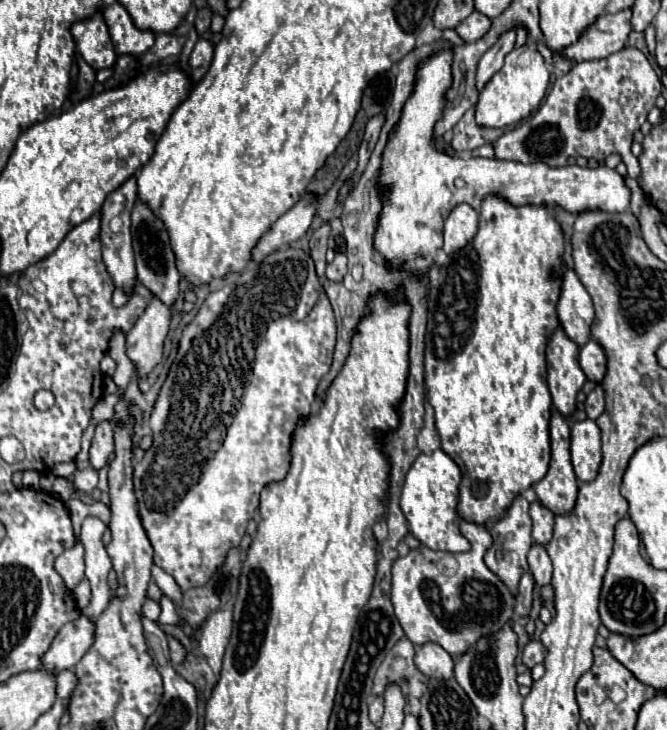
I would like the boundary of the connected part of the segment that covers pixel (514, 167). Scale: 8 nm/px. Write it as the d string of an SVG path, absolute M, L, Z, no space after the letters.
M439 49L427 59L419 61L417 73L415 73L415 85L409 95L409 99L403 105L401 117L395 123L395 127L389 133L385 151L383 151L383 163L381 173L377 179L377 189L383 193L383 209L379 211L379 229L375 229L375 251L381 255L385 267L389 271L409 271L415 277L425 277L435 265L437 265L437 251L443 247L443 223L447 215L456 205L469 203L475 211L479 211L479 205L483 197L495 193L505 197L513 205L561 205L563 209L571 213L581 213L587 209L601 209L607 213L621 213L629 209L631 201L631 189L625 183L625 179L609 167L597 167L597 169L585 169L579 165L567 165L567 167L549 167L543 163L513 163L513 161L493 161L493 159L459 159L449 157L445 153L439 153L433 145L433 129L439 117L443 117L443 109L447 105L447 89L453 85L451 77L451 49Z

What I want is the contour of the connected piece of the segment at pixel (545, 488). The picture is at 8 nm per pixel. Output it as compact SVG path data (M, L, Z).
M553 411L551 415L551 463L547 475L533 485L537 499L553 515L571 513L577 497L577 477L569 455L569 425Z

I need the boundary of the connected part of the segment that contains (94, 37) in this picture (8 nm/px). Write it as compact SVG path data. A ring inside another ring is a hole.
M101 13L75 23L71 27L71 33L77 43L77 51L95 71L109 69L115 63L117 55L113 51L113 43L109 39L109 31Z

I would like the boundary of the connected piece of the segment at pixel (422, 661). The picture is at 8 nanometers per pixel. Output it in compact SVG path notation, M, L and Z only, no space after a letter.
M425 643L425 645L417 647L415 665L429 679L435 677L435 679L449 681L453 677L455 661L453 661L453 657L443 647L439 647L435 643Z

